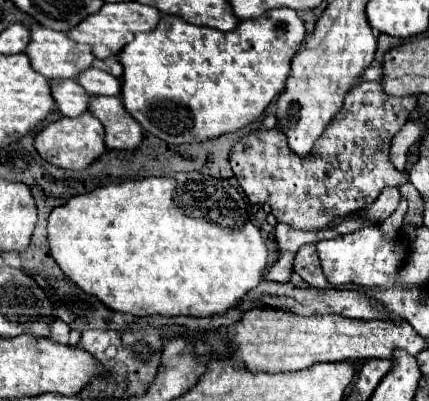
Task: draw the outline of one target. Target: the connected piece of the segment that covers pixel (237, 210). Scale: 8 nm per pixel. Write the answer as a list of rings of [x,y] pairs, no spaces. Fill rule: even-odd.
[[[172,173],[168,177],[144,177],[144,179],[136,179],[136,181],[124,181],[124,183],[116,183],[116,185],[98,187],[92,193],[72,197],[66,205],[56,207],[50,213],[50,219],[48,219],[50,253],[52,253],[54,261],[60,265],[60,269],[66,273],[66,277],[70,277],[82,291],[98,297],[110,309],[130,313],[136,317],[142,317],[142,315],[164,315],[164,317],[224,315],[228,309],[238,307],[240,301],[246,297],[246,293],[252,291],[262,281],[262,277],[266,273],[266,265],[268,265],[268,247],[260,235],[260,229],[250,223],[248,213],[244,211],[246,203],[248,201],[246,201],[246,195],[242,193],[242,189],[236,189],[230,181],[204,177],[200,173]]]

